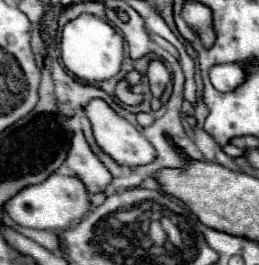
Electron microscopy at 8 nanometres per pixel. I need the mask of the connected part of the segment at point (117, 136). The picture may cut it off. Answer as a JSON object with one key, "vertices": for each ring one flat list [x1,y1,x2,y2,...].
{"vertices":[[91,100,85,106,85,114,93,126,97,146,119,166,135,168,155,160,151,142,135,130,135,126,117,116,103,100]]}

